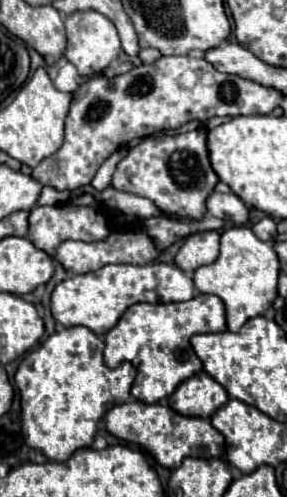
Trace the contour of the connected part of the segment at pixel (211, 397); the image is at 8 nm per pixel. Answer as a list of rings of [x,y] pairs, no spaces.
[[[205,370],[181,382],[173,396],[169,396],[169,406],[183,416],[211,418],[213,412],[229,402],[227,390],[217,384]]]

